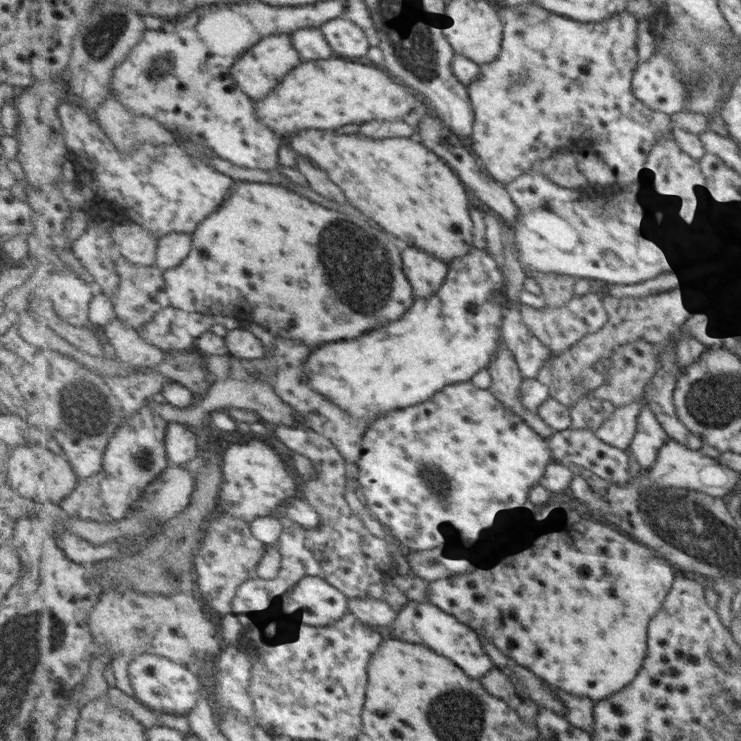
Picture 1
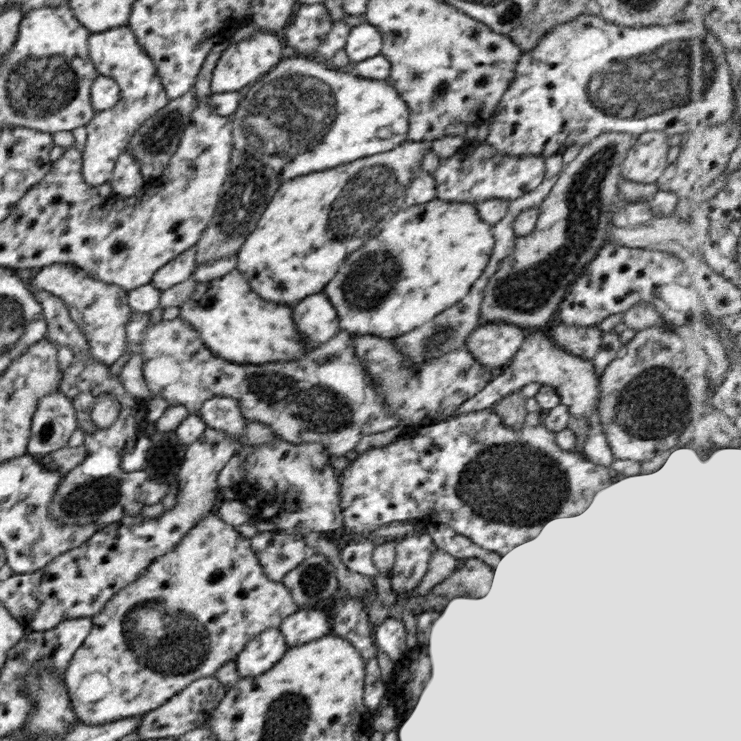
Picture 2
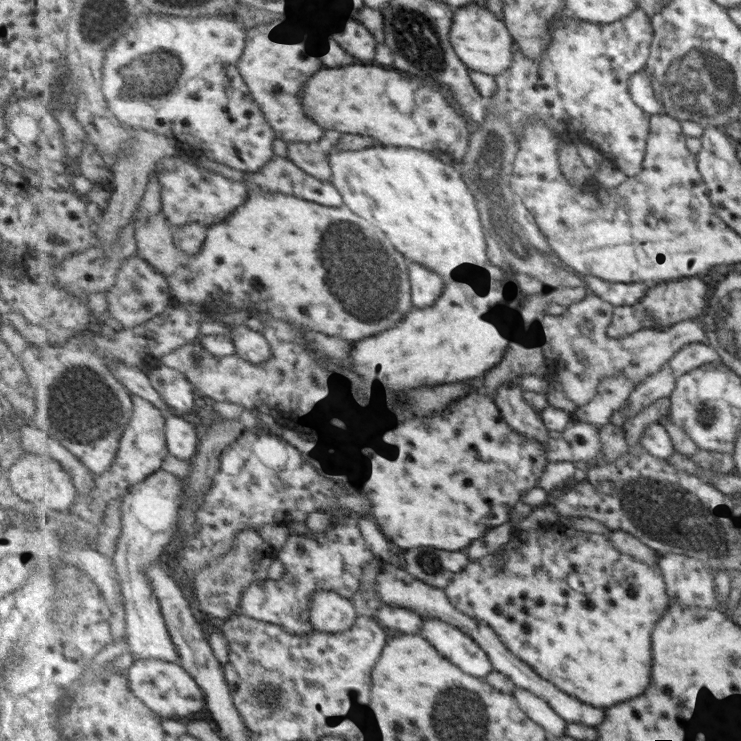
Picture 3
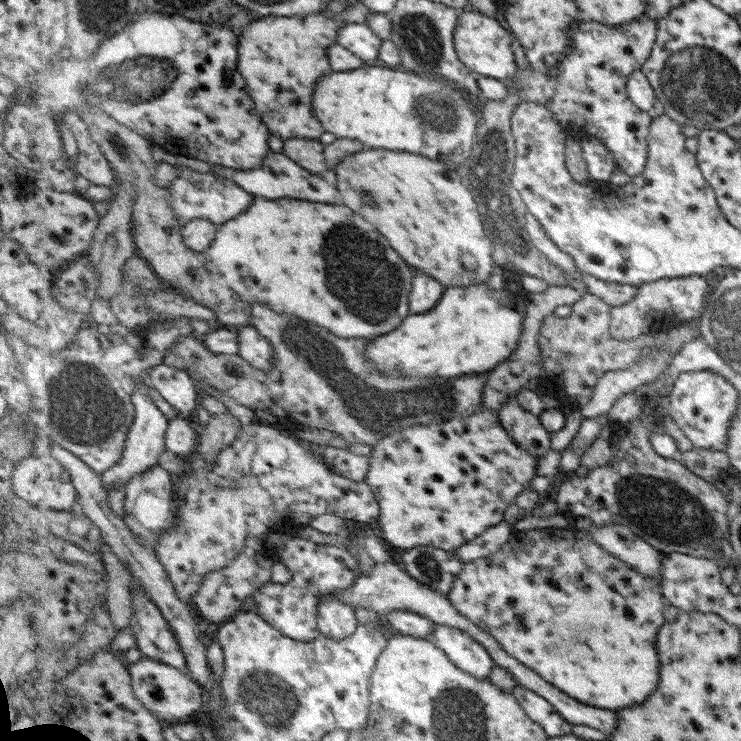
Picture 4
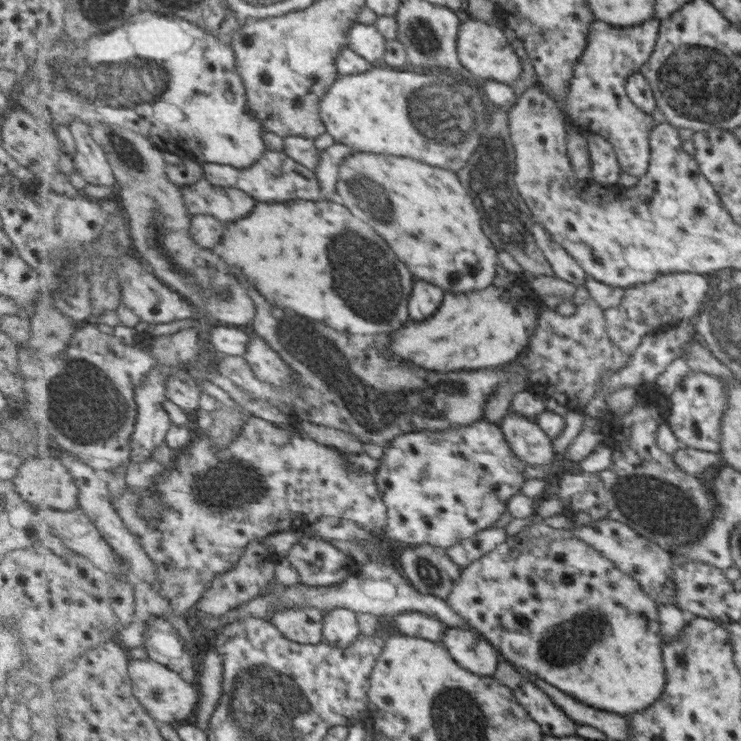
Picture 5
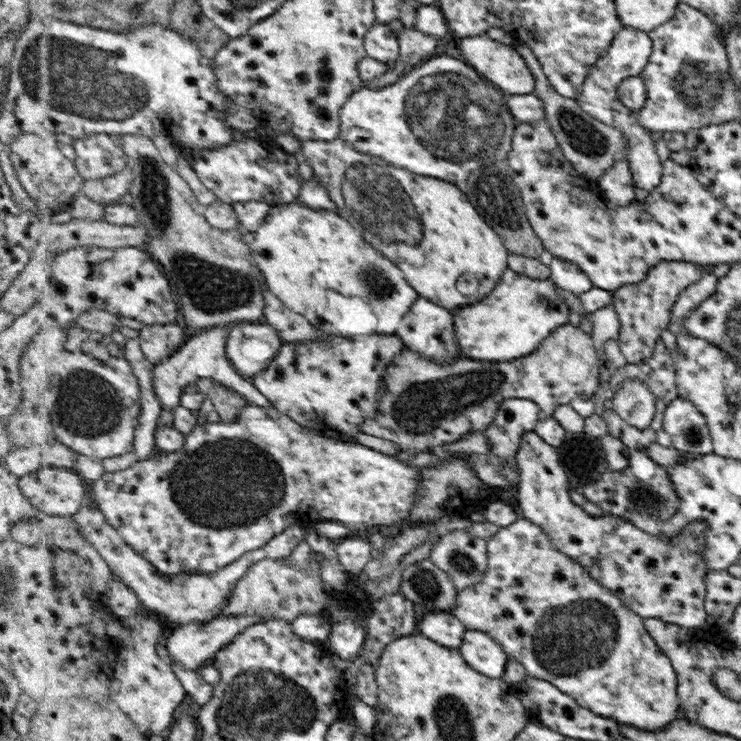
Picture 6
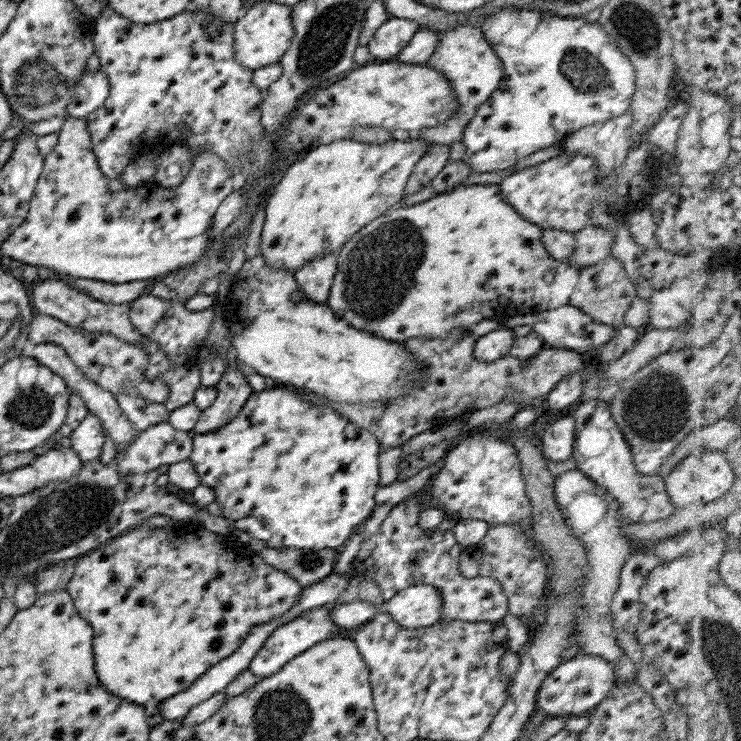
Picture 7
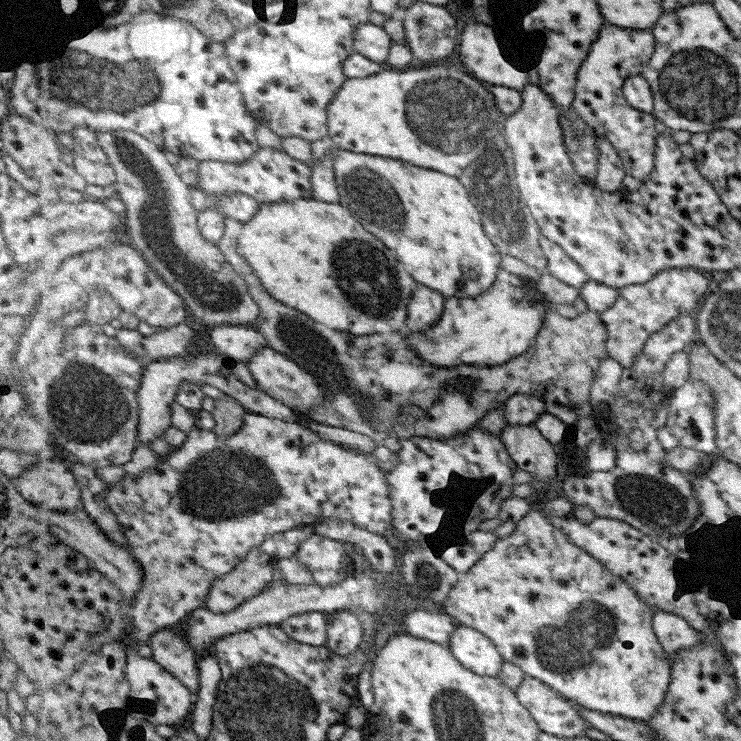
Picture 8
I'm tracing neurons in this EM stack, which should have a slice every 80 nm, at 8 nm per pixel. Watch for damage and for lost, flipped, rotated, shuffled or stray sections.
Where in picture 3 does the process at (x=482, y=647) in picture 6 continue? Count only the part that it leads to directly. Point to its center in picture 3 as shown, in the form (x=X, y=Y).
(x=460, y=646)

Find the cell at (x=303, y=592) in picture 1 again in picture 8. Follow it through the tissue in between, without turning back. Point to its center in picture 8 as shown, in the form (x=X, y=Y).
(x=346, y=632)

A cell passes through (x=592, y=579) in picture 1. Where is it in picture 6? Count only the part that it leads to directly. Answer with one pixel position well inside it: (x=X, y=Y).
(x=546, y=610)

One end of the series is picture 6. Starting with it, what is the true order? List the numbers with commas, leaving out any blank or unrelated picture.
6, 2, 8, 5, 4, 3, 7, 1

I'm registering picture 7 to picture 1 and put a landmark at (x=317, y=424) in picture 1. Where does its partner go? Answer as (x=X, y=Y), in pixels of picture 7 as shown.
(x=423, y=424)

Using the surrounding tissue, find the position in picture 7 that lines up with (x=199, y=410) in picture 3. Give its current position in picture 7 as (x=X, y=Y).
(x=541, y=410)

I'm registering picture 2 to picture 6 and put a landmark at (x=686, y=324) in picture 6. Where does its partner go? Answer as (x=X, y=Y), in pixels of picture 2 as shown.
(x=54, y=324)

